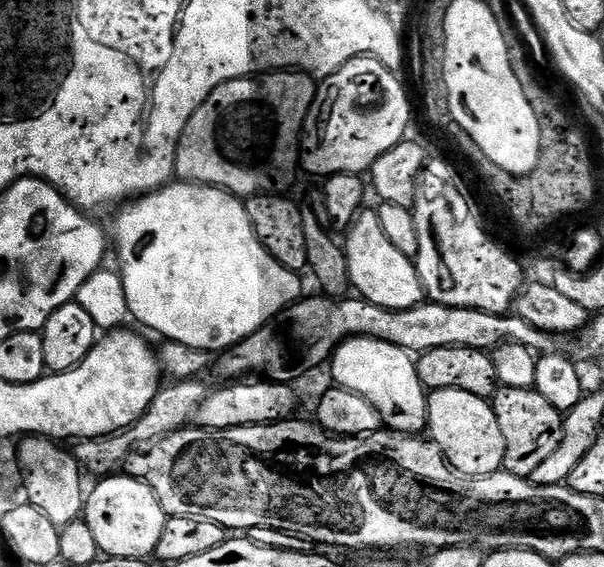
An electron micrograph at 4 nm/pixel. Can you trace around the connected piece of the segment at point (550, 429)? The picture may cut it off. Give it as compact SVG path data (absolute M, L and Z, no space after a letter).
M534 387L530 389L496 388L493 398L497 423L501 426L501 435L505 438L505 455L503 469L518 477L530 478L549 455L557 449L559 432L563 430L564 414L538 393Z

